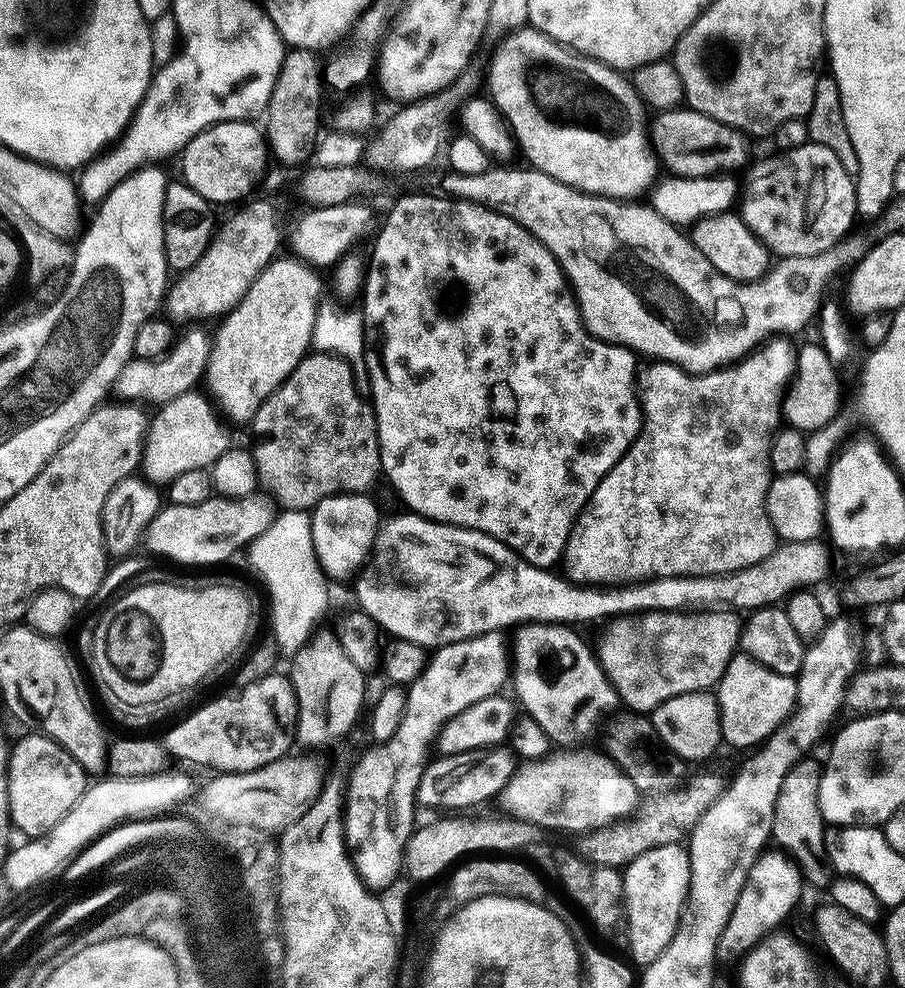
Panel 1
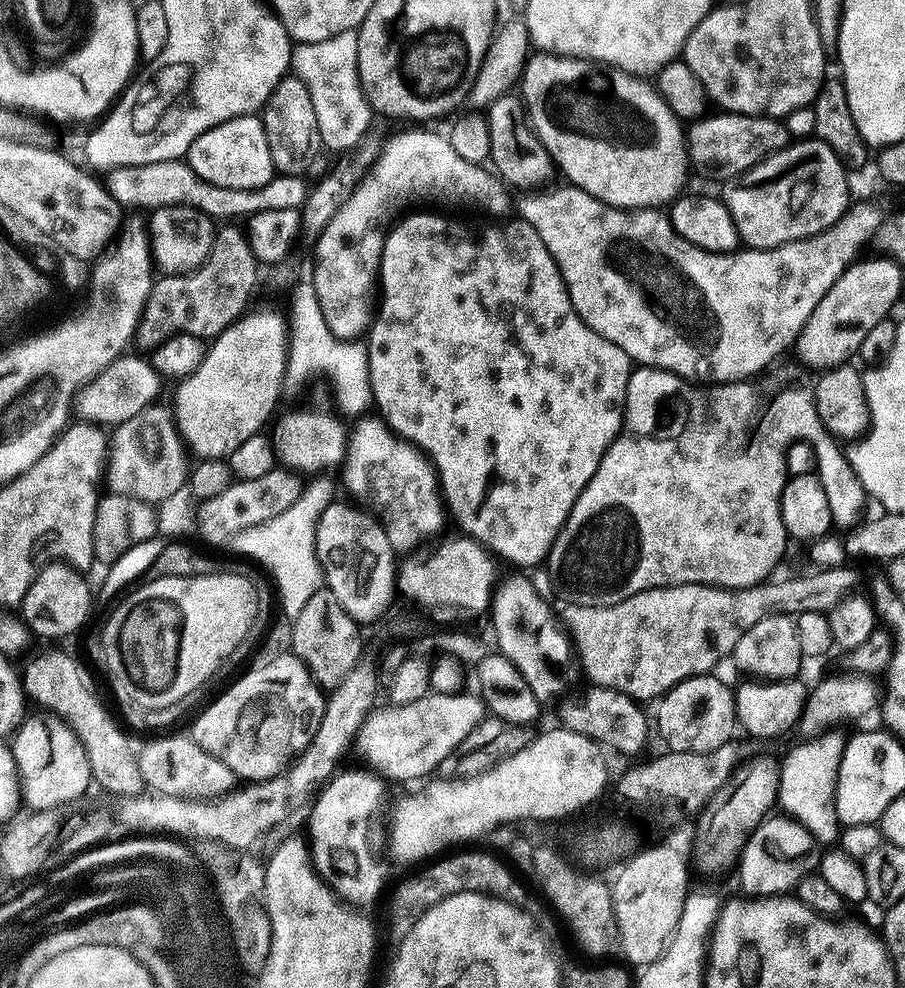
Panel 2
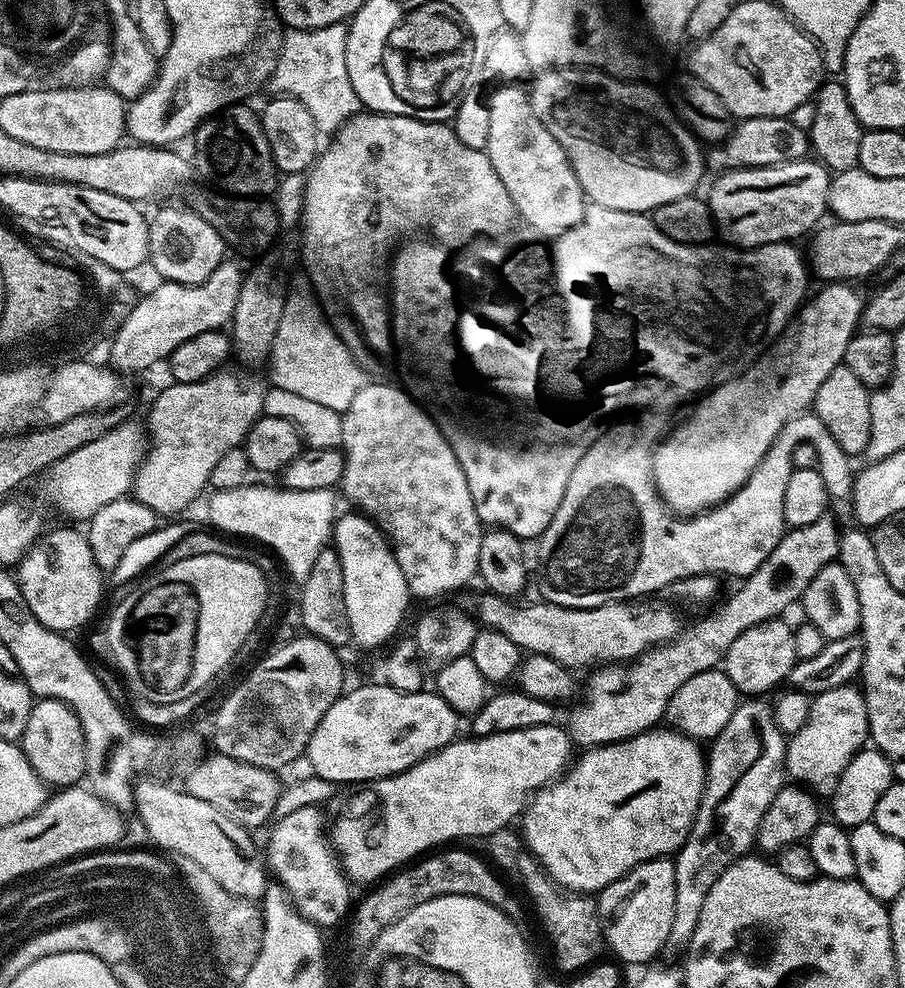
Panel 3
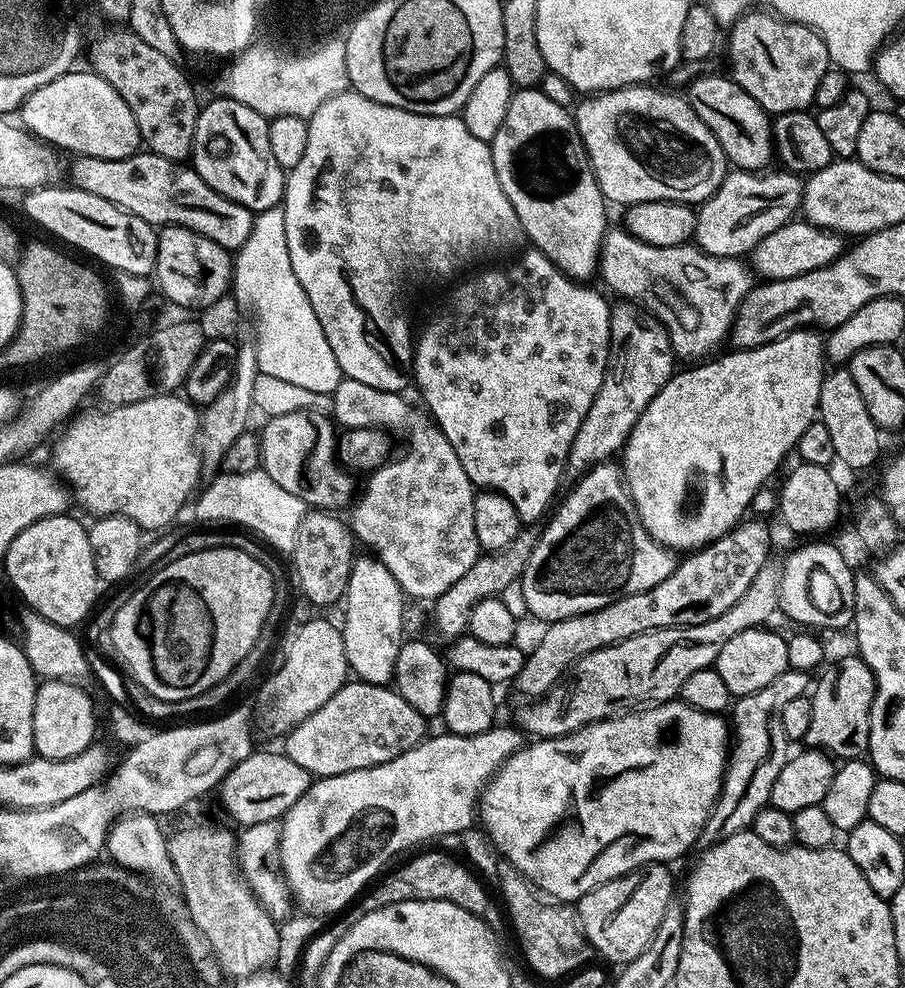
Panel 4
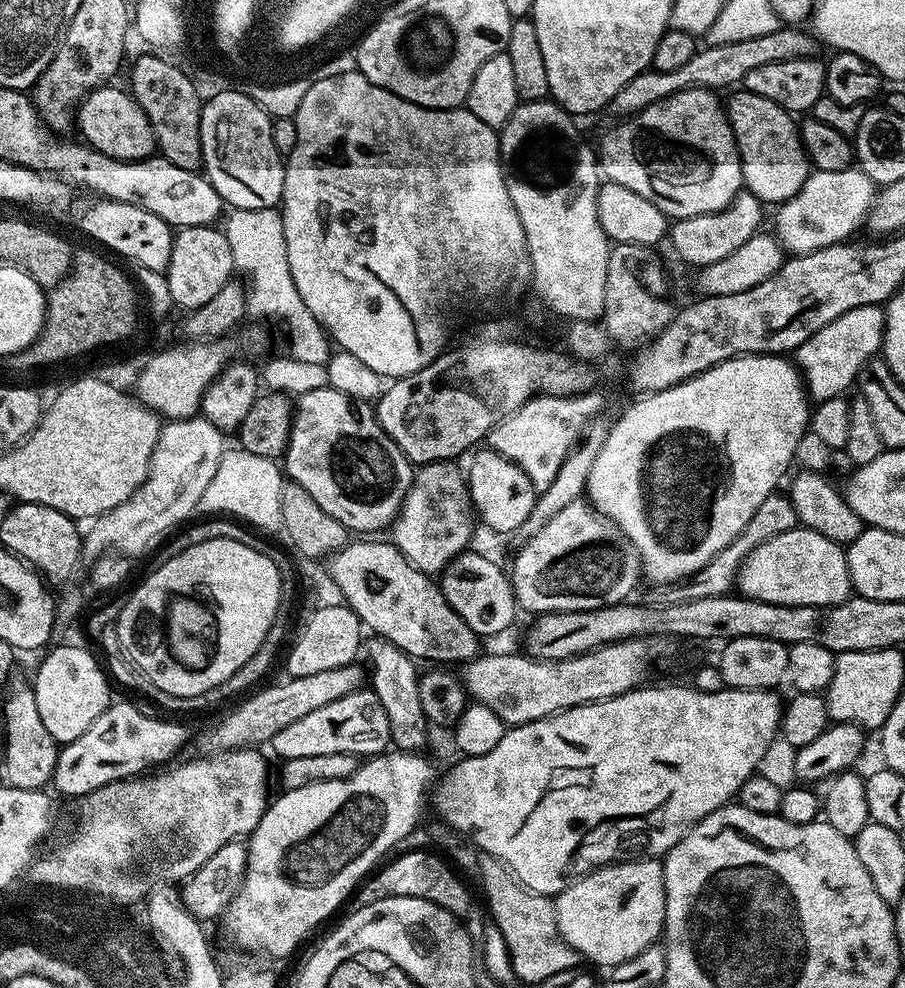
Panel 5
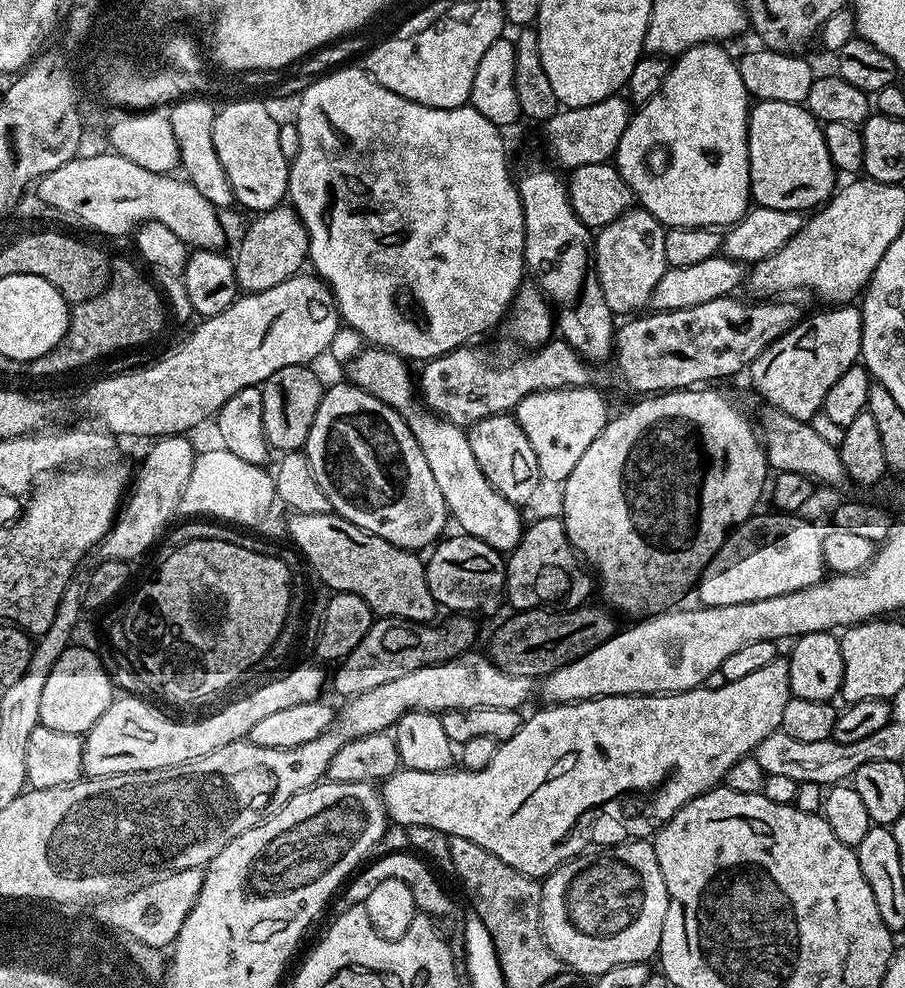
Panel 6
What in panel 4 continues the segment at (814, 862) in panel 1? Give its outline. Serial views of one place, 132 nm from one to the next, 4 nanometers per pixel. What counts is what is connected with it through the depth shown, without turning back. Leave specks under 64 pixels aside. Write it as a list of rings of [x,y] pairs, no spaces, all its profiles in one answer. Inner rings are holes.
[[[859,654],[851,655],[842,657],[837,664],[829,663],[819,673],[820,681],[817,684],[815,681],[810,692],[810,730],[806,730],[803,739],[809,749],[823,750],[836,758],[860,758],[868,751],[870,710],[876,693],[876,678]]]

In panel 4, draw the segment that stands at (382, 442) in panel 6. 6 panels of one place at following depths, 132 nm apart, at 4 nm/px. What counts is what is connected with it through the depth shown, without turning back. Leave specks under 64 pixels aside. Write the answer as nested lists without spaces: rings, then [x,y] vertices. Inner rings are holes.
[[[307,410],[273,416],[263,422],[264,429],[258,432],[260,468],[282,490],[290,490],[290,494],[302,498],[304,505],[316,510],[347,509],[353,503],[358,484],[352,481],[353,473],[341,468],[336,459],[338,428],[325,413]]]

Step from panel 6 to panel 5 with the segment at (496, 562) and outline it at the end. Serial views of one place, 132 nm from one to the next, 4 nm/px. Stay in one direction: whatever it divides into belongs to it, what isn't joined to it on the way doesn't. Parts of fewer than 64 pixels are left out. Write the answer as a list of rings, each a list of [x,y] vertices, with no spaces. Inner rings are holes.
[[[465,550],[456,556],[445,568],[438,583],[446,602],[474,630],[477,636],[487,638],[504,632],[516,620],[518,605],[512,593],[512,582],[507,571],[504,572],[488,556],[480,552]]]

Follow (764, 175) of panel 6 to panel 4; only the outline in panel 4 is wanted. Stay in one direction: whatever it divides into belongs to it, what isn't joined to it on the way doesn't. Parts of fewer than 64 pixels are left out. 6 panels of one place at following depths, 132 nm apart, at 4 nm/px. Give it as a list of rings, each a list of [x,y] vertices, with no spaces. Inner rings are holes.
[[[701,74],[687,85],[686,99],[688,105],[706,122],[710,134],[718,138],[718,146],[722,146],[724,157],[728,159],[733,169],[741,172],[762,172],[774,160],[774,145],[772,143],[773,117],[742,86],[732,80],[731,75],[707,76]]]

